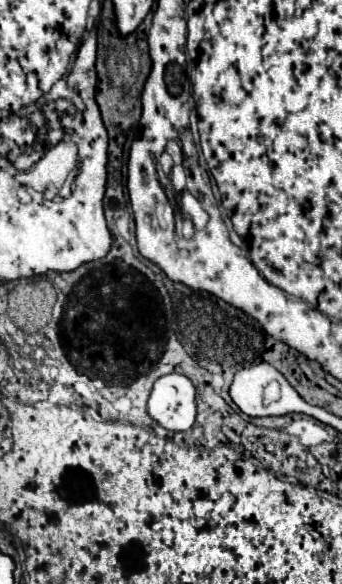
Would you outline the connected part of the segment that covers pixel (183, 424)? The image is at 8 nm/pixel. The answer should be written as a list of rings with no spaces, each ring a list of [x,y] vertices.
[[[169,373],[153,383],[147,413],[165,429],[187,431],[195,423],[195,387],[179,373]]]

